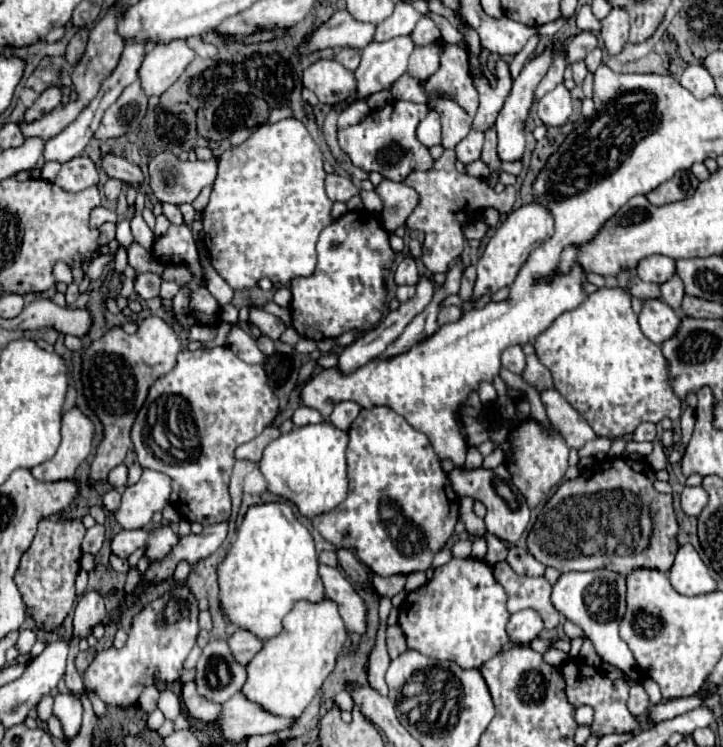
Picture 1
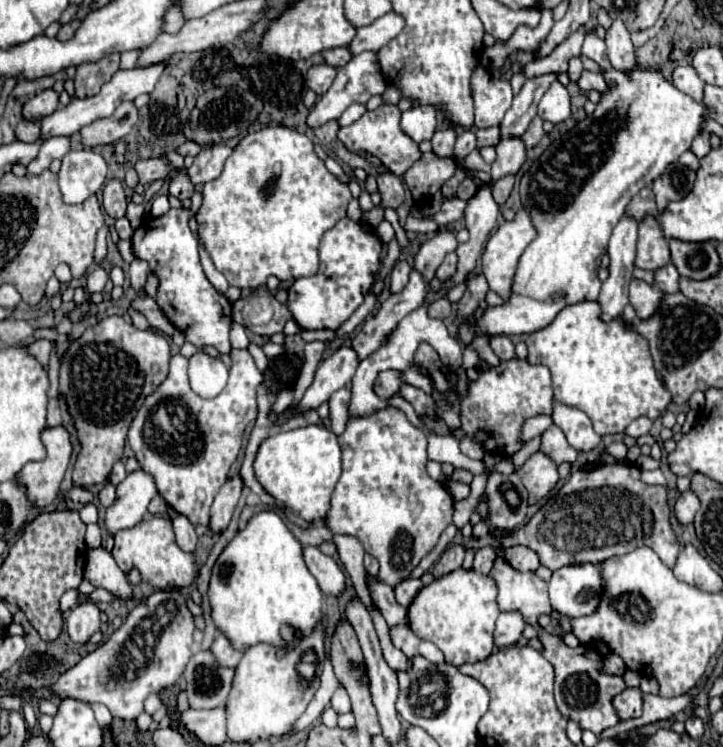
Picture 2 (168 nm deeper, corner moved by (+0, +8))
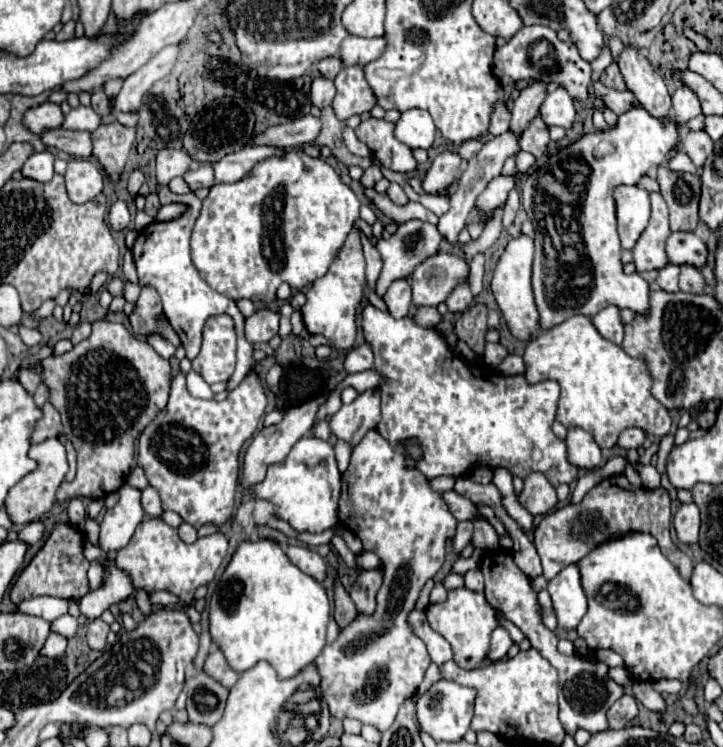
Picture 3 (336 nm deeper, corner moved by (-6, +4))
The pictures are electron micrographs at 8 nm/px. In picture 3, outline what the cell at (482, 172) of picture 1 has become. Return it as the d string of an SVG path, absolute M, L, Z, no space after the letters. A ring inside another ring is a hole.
M519 151L517 153L517 169L521 171L521 173L525 173L535 164L535 157L531 155L531 153L525 153L525 151Z

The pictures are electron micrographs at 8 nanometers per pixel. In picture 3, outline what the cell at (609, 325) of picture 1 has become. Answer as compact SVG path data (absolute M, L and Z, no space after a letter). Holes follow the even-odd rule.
M575 315L561 325L541 331L537 337L533 337L525 349L525 377L529 381L543 381L543 379L555 379L561 385L561 399L557 409L557 421L561 421L565 427L581 427L587 433L593 435L597 445L601 449L611 449L617 445L619 435L629 427L639 427L649 435L667 435L671 429L671 417L669 411L651 395L651 373L647 367L647 361L641 357L629 357L621 345L605 339L593 325L593 321L587 315Z

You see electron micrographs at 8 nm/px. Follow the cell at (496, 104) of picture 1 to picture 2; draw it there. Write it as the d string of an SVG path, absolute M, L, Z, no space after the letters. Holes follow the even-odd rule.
M481 65L473 71L471 93L475 101L475 127L499 125L513 101L513 91L509 81L495 79Z

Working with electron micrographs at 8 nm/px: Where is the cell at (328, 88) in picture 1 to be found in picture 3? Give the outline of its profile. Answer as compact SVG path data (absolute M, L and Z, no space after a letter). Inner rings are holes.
M317 77L313 79L313 85L311 85L311 101L313 105L317 105L319 109L331 105L335 97L335 85L331 79L325 79L325 77Z

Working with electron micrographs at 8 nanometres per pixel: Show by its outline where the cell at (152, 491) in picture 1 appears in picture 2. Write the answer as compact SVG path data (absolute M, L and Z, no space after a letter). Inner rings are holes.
M143 469L129 473L125 481L117 485L115 503L105 513L107 533L115 535L121 529L137 525L147 513L147 505L155 495L155 481L149 473L145 473Z

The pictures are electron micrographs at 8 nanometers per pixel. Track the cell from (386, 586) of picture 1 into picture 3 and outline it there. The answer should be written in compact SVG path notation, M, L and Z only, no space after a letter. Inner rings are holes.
M371 551L361 553L357 557L357 563L359 563L361 569L381 569L381 559L375 553L371 553Z

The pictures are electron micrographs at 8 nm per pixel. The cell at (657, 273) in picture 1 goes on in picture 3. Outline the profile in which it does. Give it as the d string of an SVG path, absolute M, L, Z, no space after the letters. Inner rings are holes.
M651 193L651 219L645 233L633 247L633 263L639 273L649 269L663 269L669 263L665 253L665 241L669 233L671 229L665 199L661 193Z

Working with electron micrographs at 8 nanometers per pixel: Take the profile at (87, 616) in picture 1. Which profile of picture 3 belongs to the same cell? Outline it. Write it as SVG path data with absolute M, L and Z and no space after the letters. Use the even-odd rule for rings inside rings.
M93 619L87 623L87 645L91 649L103 649L105 641L107 641L107 633L109 633L109 625L101 619Z

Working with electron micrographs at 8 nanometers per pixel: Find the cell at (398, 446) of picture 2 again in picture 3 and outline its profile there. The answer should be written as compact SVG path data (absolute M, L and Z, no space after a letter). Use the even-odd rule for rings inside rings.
M371 429L351 451L351 463L343 473L343 489L339 497L339 523L349 527L361 539L365 551L375 551L383 559L385 579L377 593L375 613L371 617L357 615L357 619L339 633L337 641L327 645L315 659L321 673L323 697L331 715L337 719L353 717L361 723L377 727L379 731L389 729L399 705L417 691L425 669L431 663L425 643L411 633L407 615L413 609L425 581L441 569L447 537L453 537L457 529L457 519L449 511L443 495L429 487L429 479L415 465L405 463L405 459L419 461L423 457L421 443L417 439L405 439L401 445L405 447L405 455L399 453L397 447L391 445L385 437L381 437L377 429Z

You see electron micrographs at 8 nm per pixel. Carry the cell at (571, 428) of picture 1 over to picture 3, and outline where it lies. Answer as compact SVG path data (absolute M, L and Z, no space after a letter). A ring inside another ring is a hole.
M571 427L565 437L569 449L569 461L579 469L595 469L601 465L601 449L595 443L593 435L581 427Z

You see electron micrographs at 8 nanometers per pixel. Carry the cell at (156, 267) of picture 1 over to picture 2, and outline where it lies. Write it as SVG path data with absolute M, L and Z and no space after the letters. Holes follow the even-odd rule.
M133 259L131 267L129 267L129 279L131 279L131 287L139 293L145 291L145 283L147 283L147 277L149 277L151 269L145 261L139 261L139 259Z

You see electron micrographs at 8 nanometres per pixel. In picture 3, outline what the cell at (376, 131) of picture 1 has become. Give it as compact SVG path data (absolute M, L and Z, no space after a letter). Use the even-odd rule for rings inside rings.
M369 117L367 121L361 121L355 135L369 149L373 149L375 159L383 167L399 173L413 173L417 169L413 151L395 137L395 123Z

